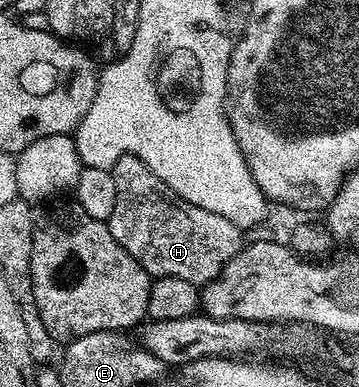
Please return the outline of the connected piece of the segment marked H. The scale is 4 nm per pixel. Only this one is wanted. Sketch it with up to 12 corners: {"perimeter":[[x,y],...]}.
{"perimeter":[[133,153],[106,222],[149,277],[203,287],[244,248]]}

